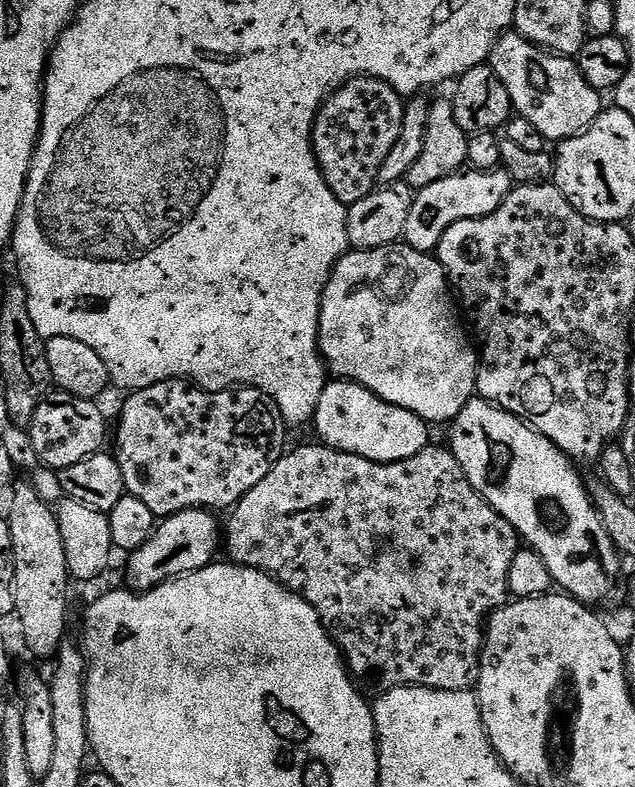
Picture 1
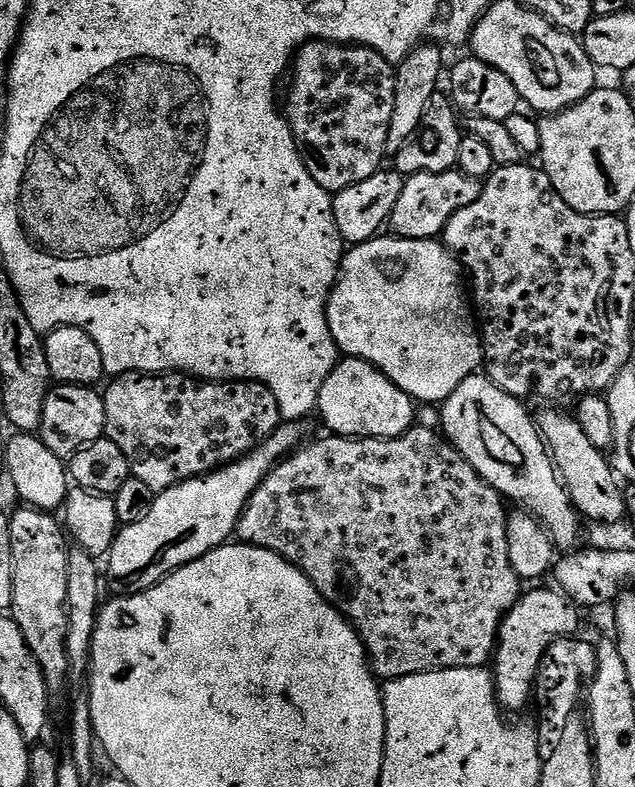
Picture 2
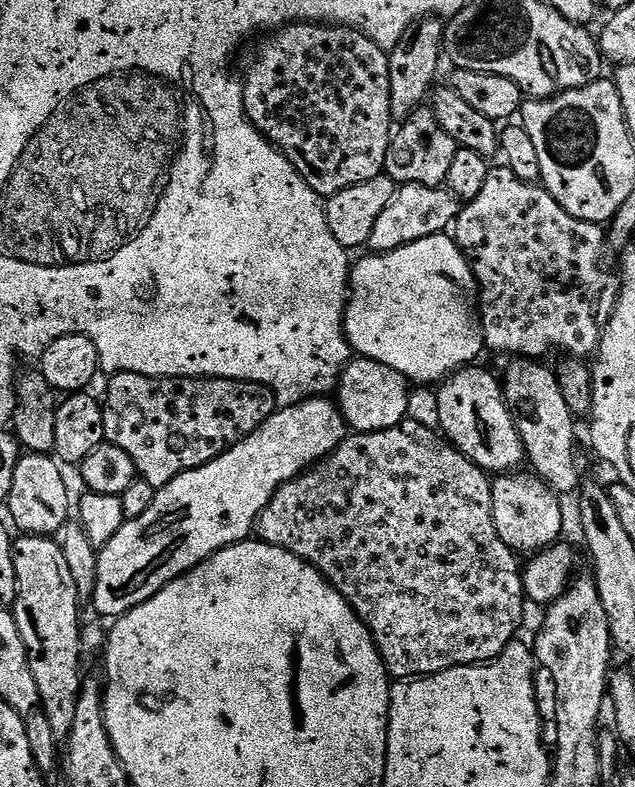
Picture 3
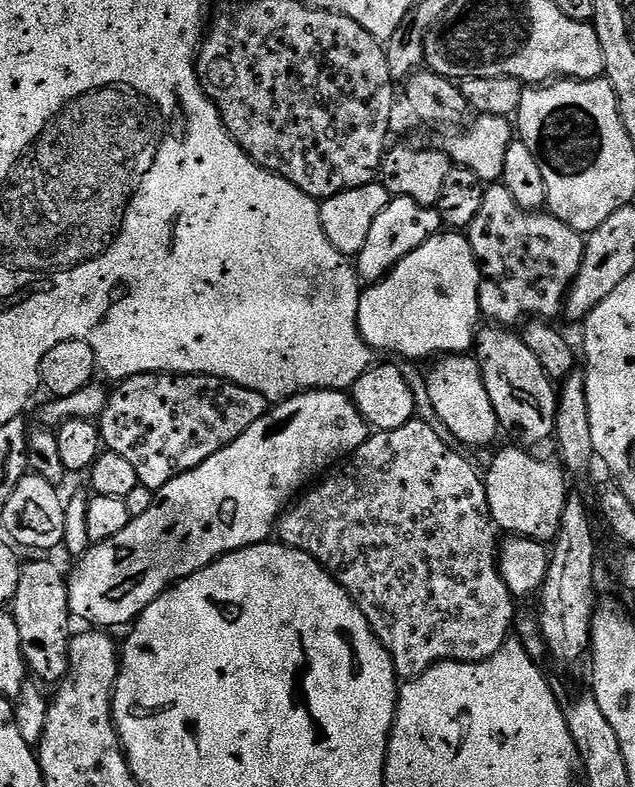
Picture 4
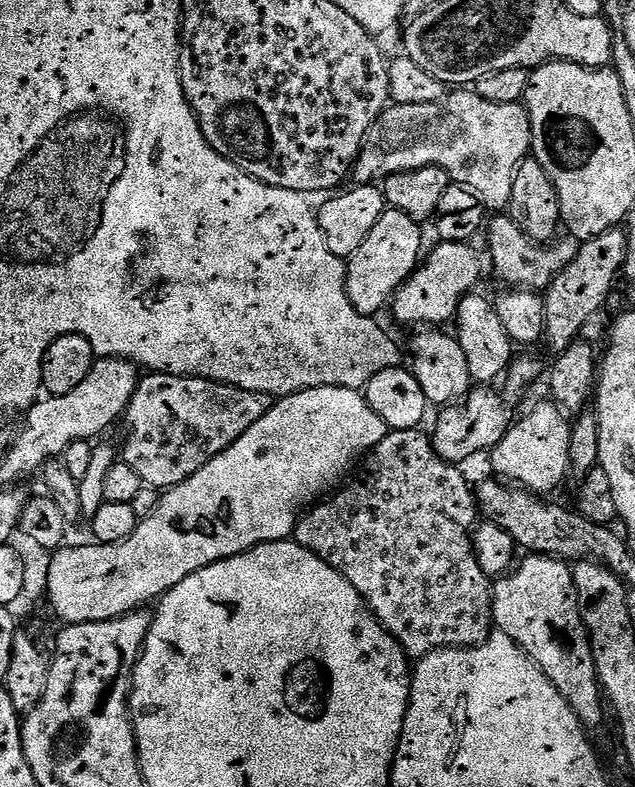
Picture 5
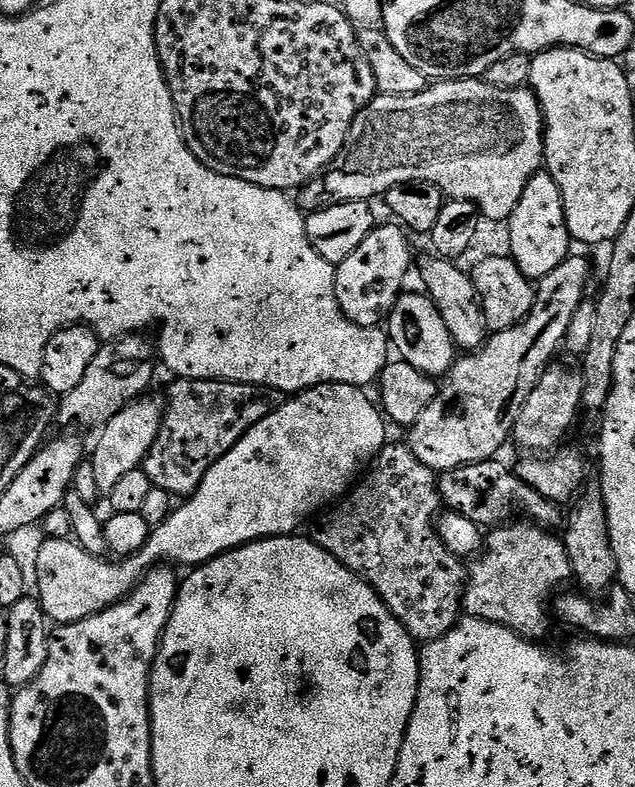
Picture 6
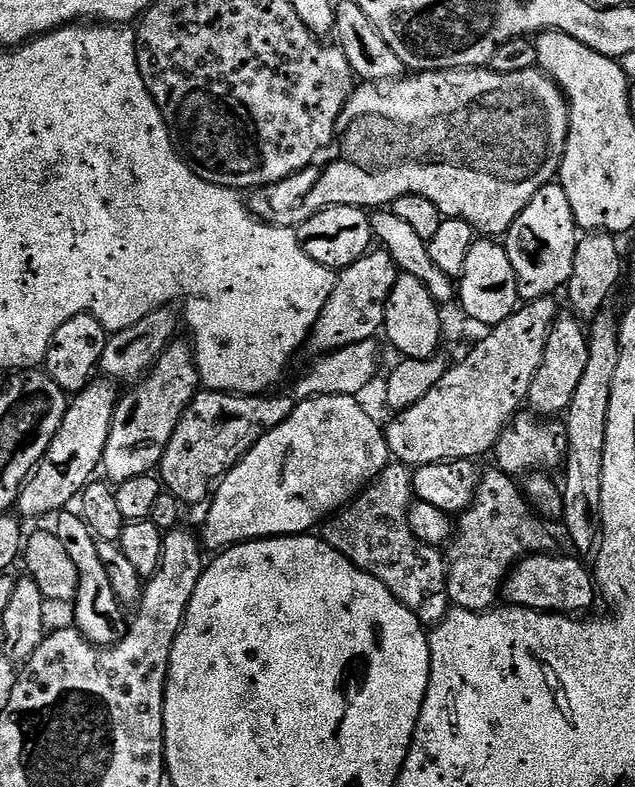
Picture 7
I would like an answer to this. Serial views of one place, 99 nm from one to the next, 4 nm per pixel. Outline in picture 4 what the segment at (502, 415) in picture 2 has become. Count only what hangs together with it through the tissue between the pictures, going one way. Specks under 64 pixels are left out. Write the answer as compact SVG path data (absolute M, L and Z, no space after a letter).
M475 355L442 356L432 366L428 372L428 400L432 403L433 414L448 427L447 435L472 448L484 448L494 443L501 426L494 414L494 406L490 406L490 394L486 394L486 382Z

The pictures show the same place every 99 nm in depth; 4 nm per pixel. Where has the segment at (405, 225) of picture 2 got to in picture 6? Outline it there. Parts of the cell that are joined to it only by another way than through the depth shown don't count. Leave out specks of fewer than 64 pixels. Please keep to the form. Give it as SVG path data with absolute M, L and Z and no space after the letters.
M381 223L373 228L372 233L346 258L346 262L336 265L336 293L338 294L338 306L350 322L354 322L363 328L378 328L387 321L388 315L391 314L392 308L396 304L396 299L405 291L404 279L408 276L408 271L413 271L414 260L412 264L412 244L409 233L405 231L399 223L392 224Z

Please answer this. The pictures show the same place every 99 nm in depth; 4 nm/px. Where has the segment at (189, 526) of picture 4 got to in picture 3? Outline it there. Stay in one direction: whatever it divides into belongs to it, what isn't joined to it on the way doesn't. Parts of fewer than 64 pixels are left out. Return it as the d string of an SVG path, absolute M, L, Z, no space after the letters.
M313 398L303 400L300 404L295 404L289 408L282 408L273 412L270 418L266 418L266 422L262 422L262 426L258 426L258 430L254 430L254 434L250 434L245 440L235 444L229 452L223 452L222 455L218 458L214 458L206 466L195 468L186 474L182 474L178 478L174 478L174 482L170 482L165 488L157 491L154 502L150 502L150 510L146 510L146 514L142 514L142 518L125 520L122 530L118 530L118 534L114 534L114 538L110 538L110 542L106 542L106 546L99 549L98 578L94 582L94 590L92 591L92 599L90 601L91 607L96 607L102 615L109 616L109 618L124 616L130 610L134 610L134 606L142 606L142 602L154 598L154 594L158 594L158 590L162 590L170 582L177 580L179 576L184 576L191 568L197 568L200 563L206 558L213 556L218 550L249 539L249 537L253 535L256 520L262 514L262 510L266 510L266 506L274 498L274 494L279 490L280 485L290 482L296 476L304 475L304 473L309 471L313 466L324 461L324 459L345 440L349 432L348 423L345 422L339 407L337 407L331 399Z

